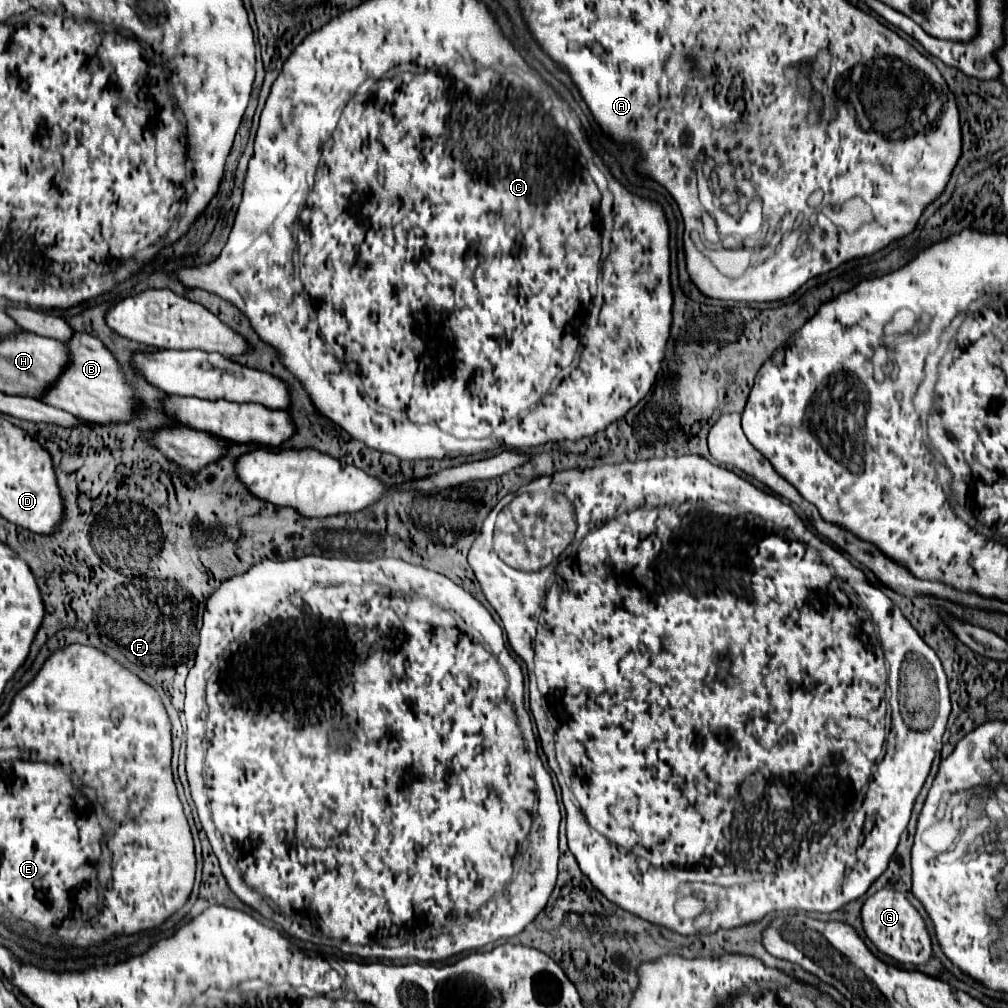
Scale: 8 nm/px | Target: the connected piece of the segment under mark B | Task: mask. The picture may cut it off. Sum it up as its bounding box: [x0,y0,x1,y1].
[38,332,136,422]

